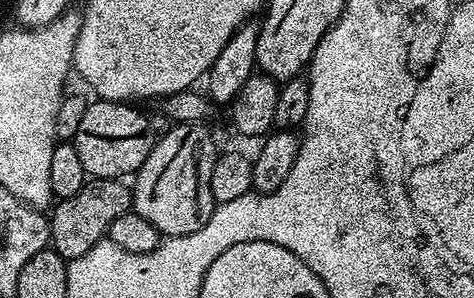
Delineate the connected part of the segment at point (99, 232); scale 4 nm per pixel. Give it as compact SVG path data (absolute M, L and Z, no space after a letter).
M91 178L82 186L80 193L76 193L76 197L59 199L53 204L48 215L53 250L67 261L88 253L92 245L106 238L106 230L110 228L112 221L127 214L131 207L132 191L123 180Z

